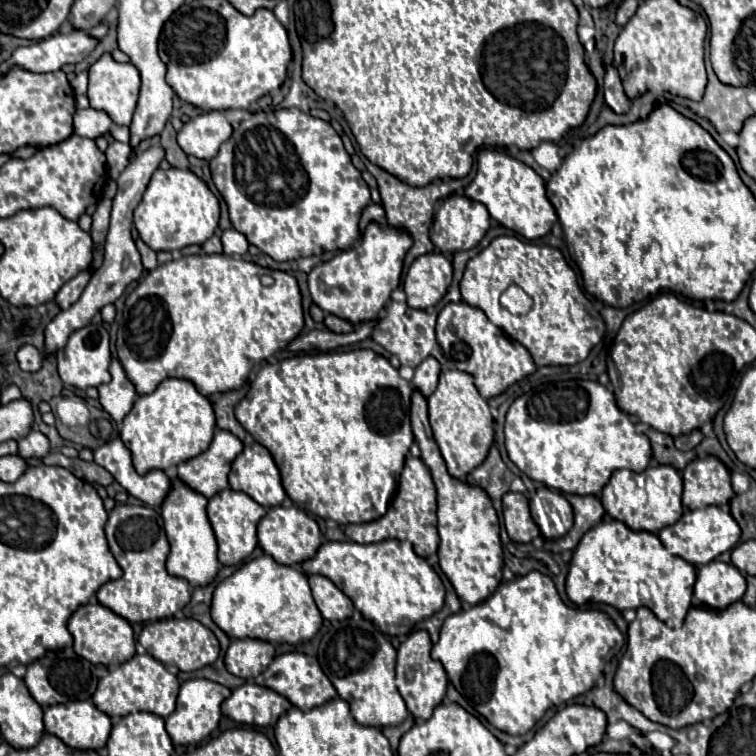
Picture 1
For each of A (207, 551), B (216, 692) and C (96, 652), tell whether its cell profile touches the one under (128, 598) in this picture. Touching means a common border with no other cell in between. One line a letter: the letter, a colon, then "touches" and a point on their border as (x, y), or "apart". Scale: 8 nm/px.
A: touches (168, 554)
B: apart
C: touches (114, 612)

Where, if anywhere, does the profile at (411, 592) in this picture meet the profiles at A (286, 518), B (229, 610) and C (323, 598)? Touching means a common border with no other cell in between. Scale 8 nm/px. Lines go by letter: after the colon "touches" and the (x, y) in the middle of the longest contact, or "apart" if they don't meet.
A: touches (313, 555)
B: touches (301, 571)
C: touches (335, 586)

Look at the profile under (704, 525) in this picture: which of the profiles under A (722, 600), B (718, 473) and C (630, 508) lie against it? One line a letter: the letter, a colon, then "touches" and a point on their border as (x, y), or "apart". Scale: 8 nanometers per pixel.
A: touches (708, 562)
B: touches (705, 507)
C: touches (673, 523)

